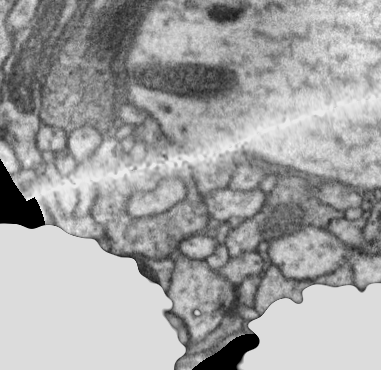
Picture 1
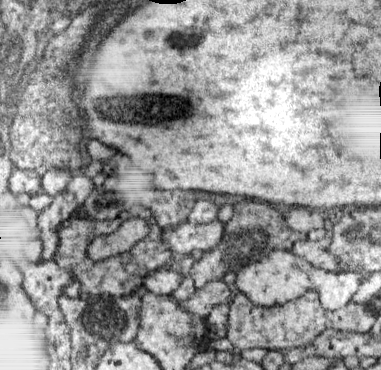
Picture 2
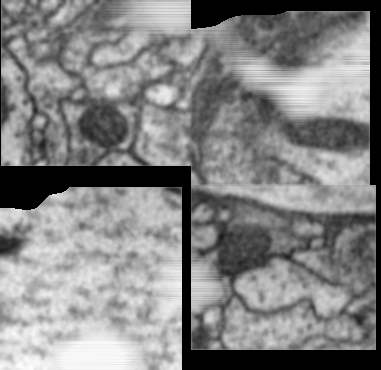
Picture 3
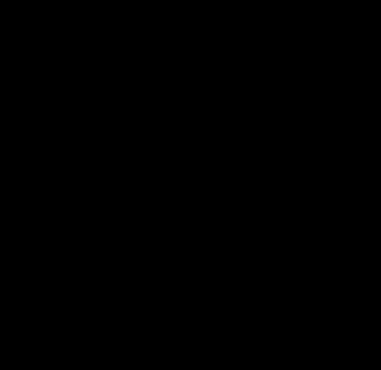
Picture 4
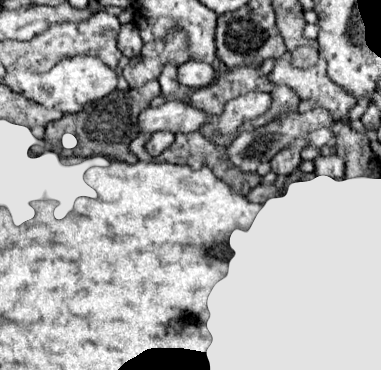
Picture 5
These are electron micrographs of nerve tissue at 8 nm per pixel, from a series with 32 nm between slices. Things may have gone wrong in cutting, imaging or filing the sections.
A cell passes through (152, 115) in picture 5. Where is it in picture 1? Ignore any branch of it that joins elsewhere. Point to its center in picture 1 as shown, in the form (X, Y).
(225, 204)

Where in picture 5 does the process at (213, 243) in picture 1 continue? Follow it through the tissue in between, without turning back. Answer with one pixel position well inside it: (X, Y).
(195, 73)

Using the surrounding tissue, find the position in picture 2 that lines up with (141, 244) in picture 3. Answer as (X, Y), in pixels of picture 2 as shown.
(319, 29)

